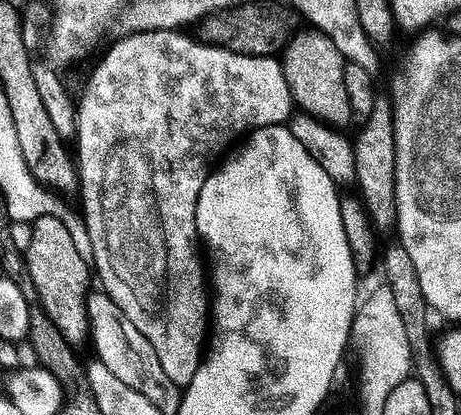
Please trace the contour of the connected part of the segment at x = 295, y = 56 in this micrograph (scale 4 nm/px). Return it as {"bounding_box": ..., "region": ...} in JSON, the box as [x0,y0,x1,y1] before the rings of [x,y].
{"bounding_box":[283,29,354,129],"region":[[[301,29],[283,52],[283,66],[287,85],[294,104],[304,114],[332,129],[345,129],[354,122],[351,100],[347,97],[347,84],[343,77],[346,59],[333,42],[316,29]]]}

